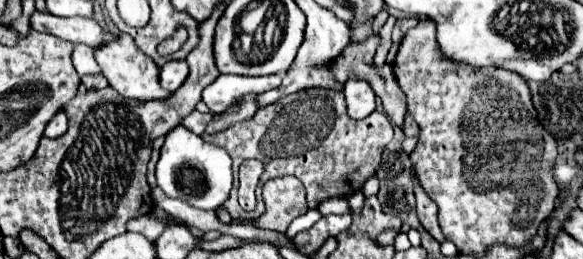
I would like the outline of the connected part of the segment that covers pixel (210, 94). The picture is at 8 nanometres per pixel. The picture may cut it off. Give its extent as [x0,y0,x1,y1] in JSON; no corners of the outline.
[202,74,282,114]

